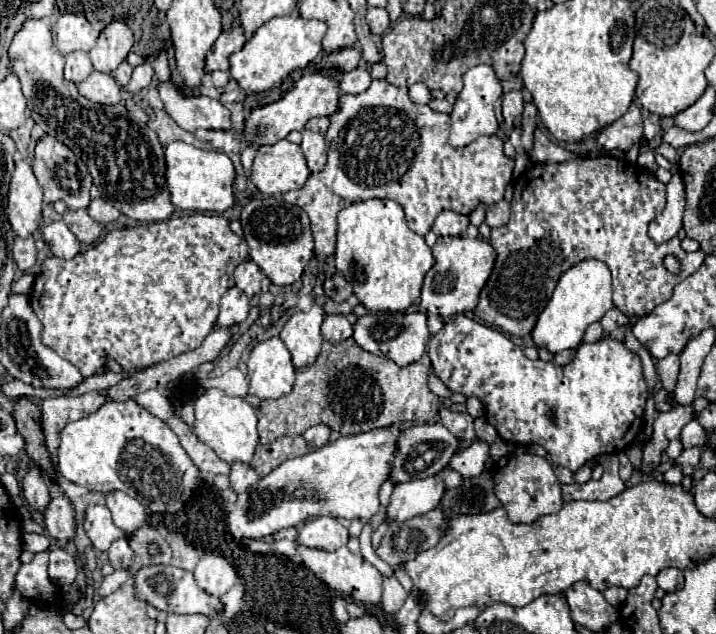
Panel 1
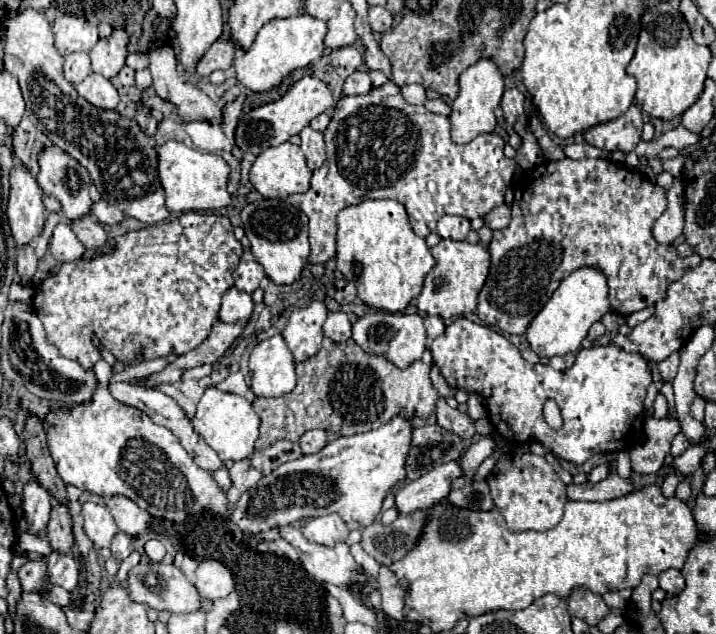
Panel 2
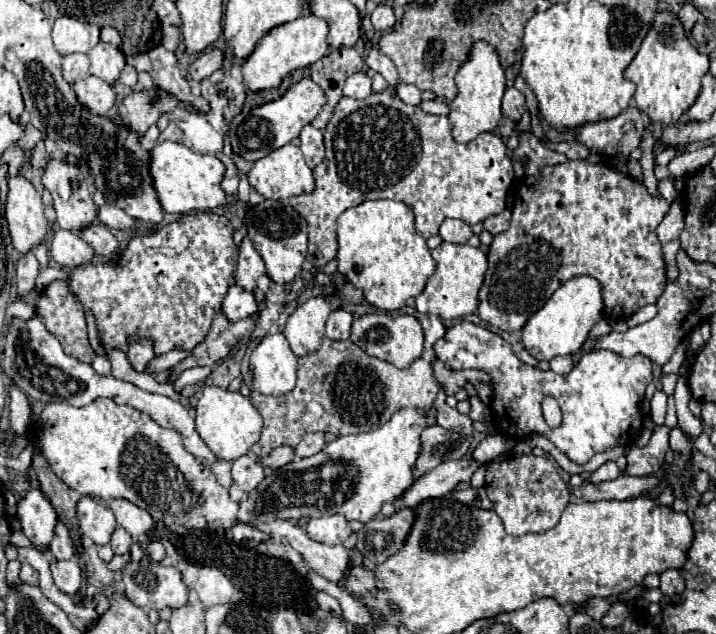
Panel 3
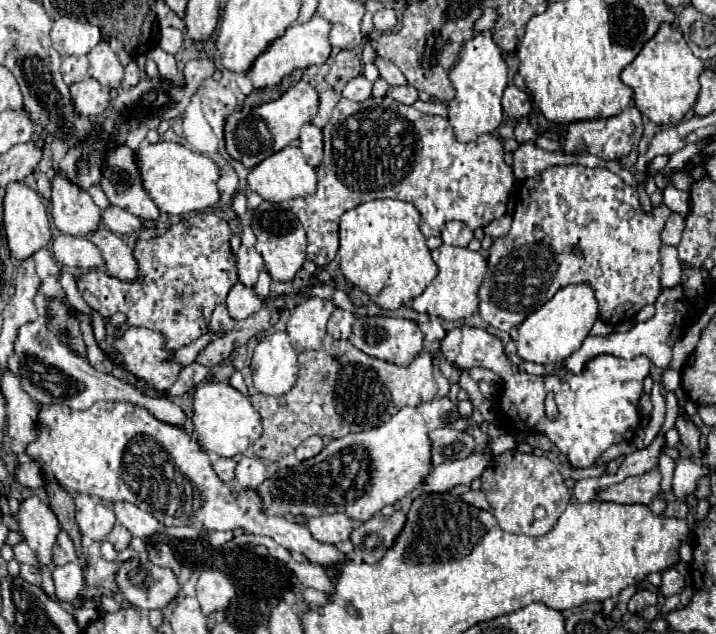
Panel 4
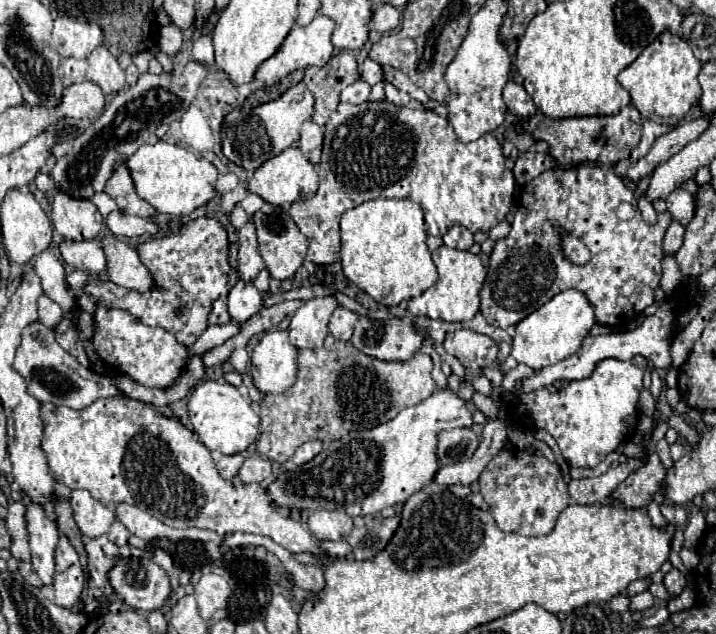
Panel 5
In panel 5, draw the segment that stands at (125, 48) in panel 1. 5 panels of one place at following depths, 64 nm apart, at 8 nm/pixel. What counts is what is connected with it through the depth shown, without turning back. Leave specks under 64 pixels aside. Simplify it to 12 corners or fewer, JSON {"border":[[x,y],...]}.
{"border":[[106,46],[88,56],[86,78],[116,94],[126,76]]}

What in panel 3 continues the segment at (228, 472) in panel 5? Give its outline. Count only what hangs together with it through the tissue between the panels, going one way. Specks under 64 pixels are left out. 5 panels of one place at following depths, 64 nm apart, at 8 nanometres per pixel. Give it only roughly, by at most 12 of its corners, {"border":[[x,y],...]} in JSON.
{"border":[[218,460],[212,466],[218,482],[224,488],[232,484],[232,462]]}

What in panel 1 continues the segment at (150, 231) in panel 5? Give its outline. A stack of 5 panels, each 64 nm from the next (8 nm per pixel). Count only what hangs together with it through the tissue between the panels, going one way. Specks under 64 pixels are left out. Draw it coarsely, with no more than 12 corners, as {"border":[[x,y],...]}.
{"border":[[98,198],[88,206],[96,222],[110,224],[118,220],[120,210]]}

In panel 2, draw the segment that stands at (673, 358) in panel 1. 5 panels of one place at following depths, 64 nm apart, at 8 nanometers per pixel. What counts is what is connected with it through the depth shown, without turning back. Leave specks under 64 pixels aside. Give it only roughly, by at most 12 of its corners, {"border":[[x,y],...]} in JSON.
{"border":[[680,352],[668,356],[658,364],[664,380],[674,380]]}

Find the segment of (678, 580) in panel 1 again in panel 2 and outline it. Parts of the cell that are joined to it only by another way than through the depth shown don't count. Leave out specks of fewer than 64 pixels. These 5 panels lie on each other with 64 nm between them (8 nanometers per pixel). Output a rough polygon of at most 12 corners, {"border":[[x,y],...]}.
{"border":[[678,570],[658,574],[660,588],[668,596],[684,590],[684,578]]}

